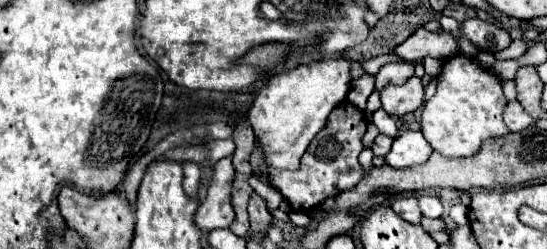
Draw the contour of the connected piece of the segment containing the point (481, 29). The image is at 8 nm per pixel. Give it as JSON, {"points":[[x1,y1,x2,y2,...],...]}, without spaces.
{"points":[[478,17,474,19,468,19,460,25,460,31,466,39,470,39,480,51,486,51,486,53,496,53,500,49,506,49,512,39,506,31,494,27,492,23,488,21,482,21]]}

